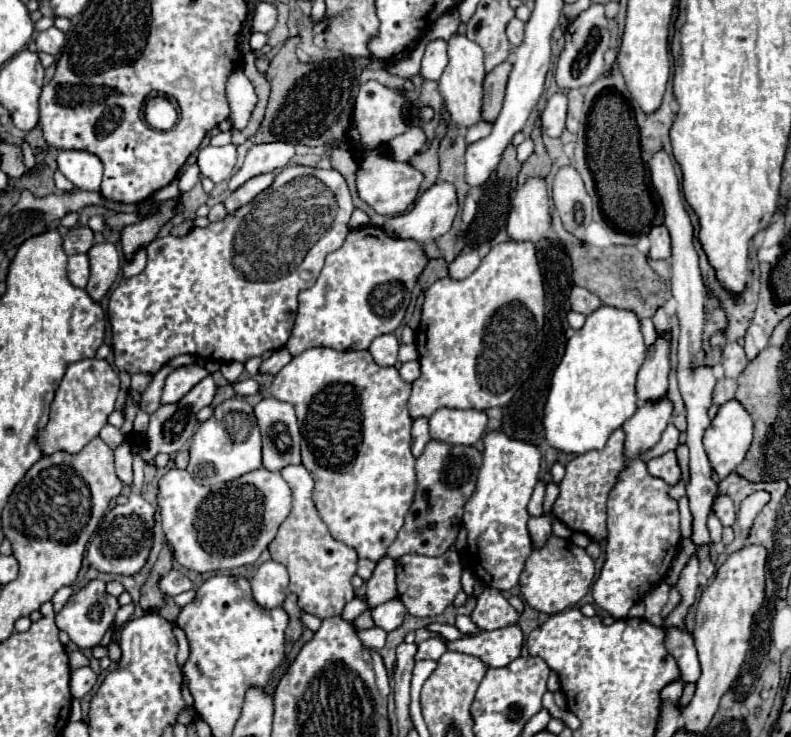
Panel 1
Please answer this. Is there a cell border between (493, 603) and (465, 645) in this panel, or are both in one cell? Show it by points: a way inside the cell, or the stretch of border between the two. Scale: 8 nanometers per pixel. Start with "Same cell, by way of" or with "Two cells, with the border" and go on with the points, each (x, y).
Two cells, with the border (481, 630), (491, 631), (494, 629), (501, 629), (502, 627), (507, 627), (508, 625), (513, 625), (518, 622)

